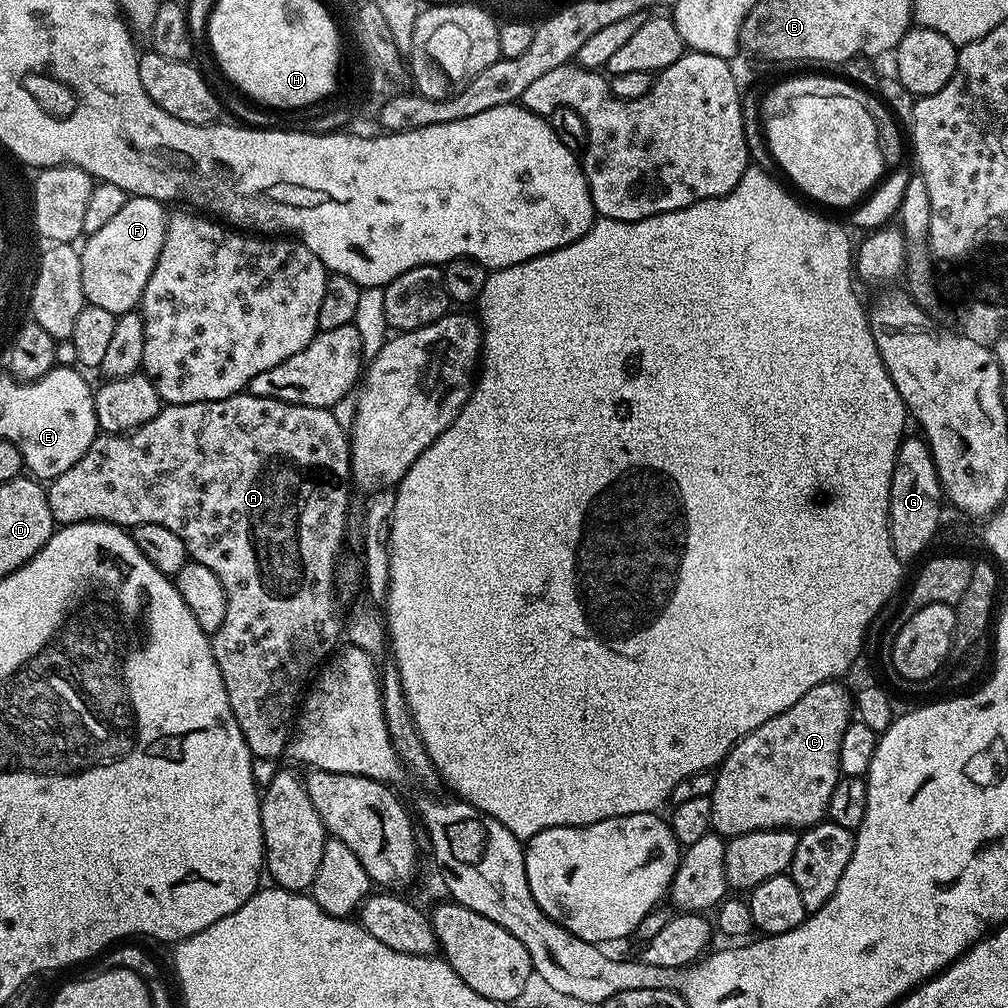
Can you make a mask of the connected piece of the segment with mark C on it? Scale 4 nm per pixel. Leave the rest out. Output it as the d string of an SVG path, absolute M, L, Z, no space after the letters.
M825 682L814 686L806 694L802 694L802 698L798 698L798 702L794 702L794 706L787 708L782 714L778 714L774 718L770 718L766 722L762 722L762 726L758 726L752 732L747 732L737 740L736 745L728 751L728 755L724 757L719 765L718 771L715 773L716 785L713 788L710 797L712 801L712 828L719 832L725 838L741 836L744 832L762 832L769 828L790 828L793 830L805 830L812 827L813 824L819 824L827 817L828 803L836 789L836 783L842 779L840 771L840 747L842 746L842 734L846 734L849 724L854 719L854 696L850 691L840 685L840 682Z

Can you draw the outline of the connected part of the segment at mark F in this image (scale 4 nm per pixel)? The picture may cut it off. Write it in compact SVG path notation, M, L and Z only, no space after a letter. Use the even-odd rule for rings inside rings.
M132 196L125 200L128 201L117 207L106 226L83 241L84 249L78 252L78 275L85 301L113 314L131 312L137 307L156 265L167 228L165 205L161 201L151 196Z

